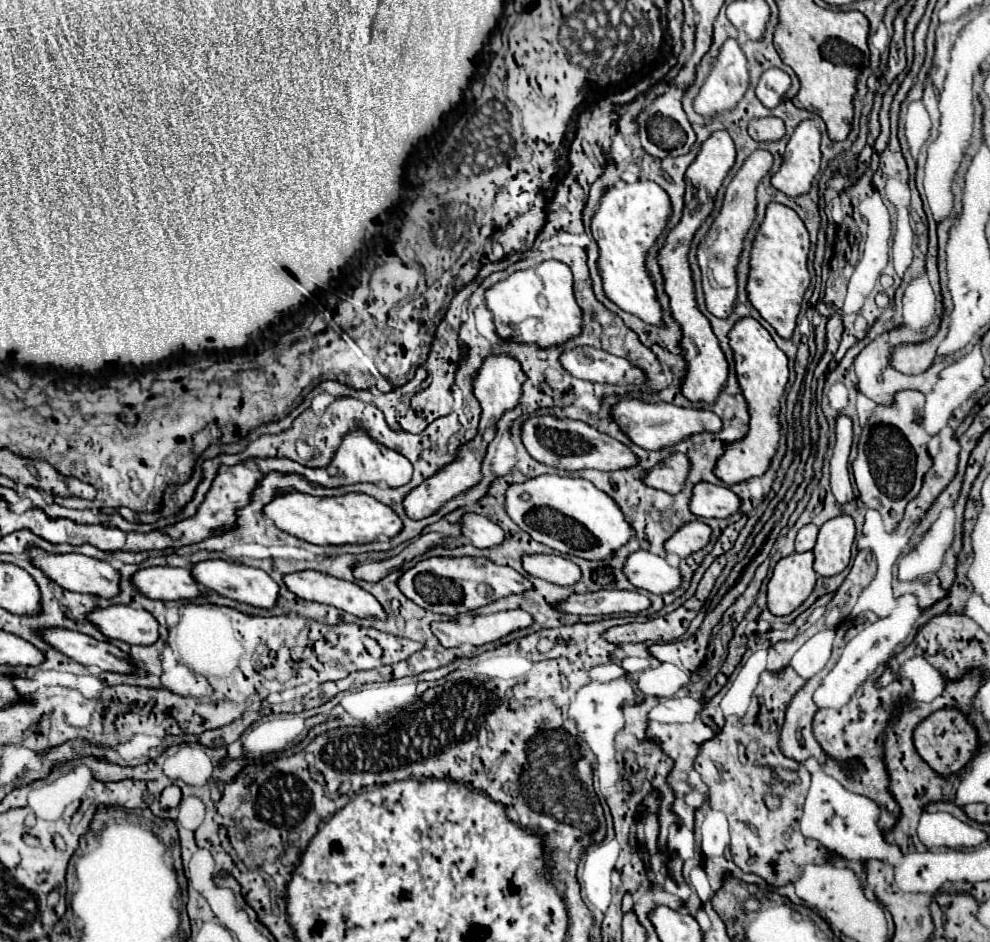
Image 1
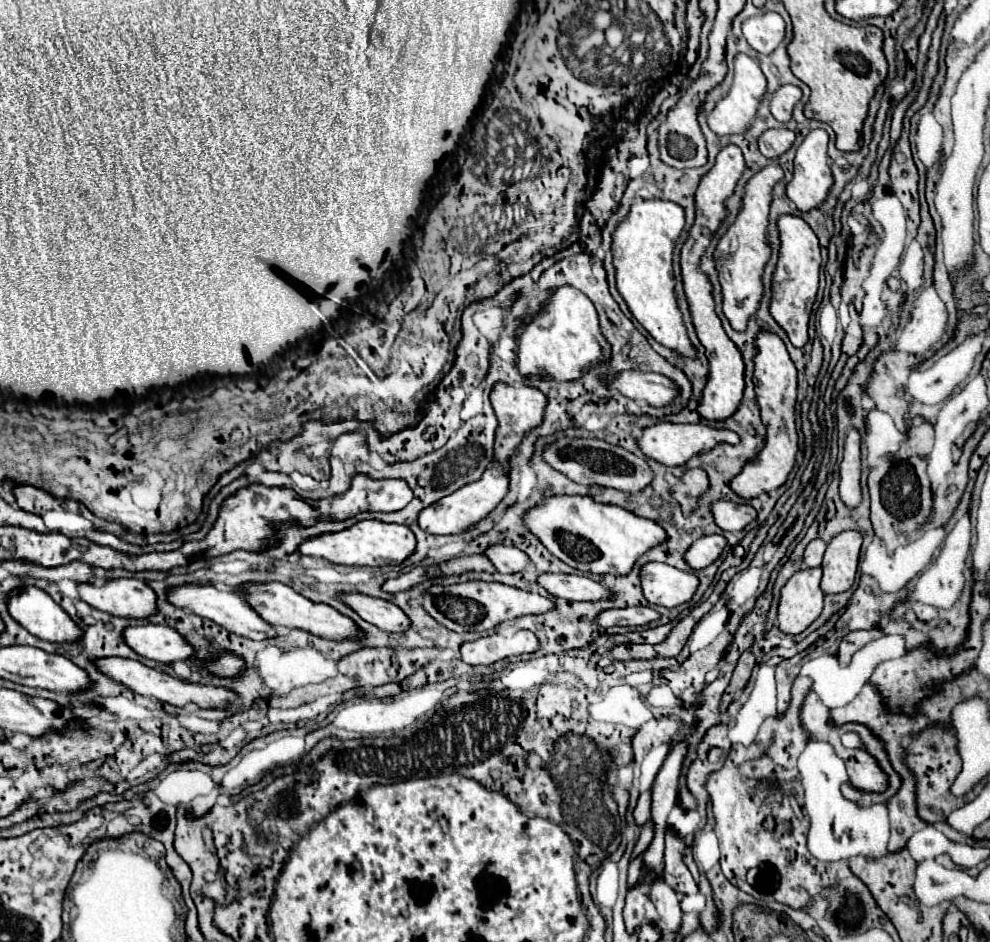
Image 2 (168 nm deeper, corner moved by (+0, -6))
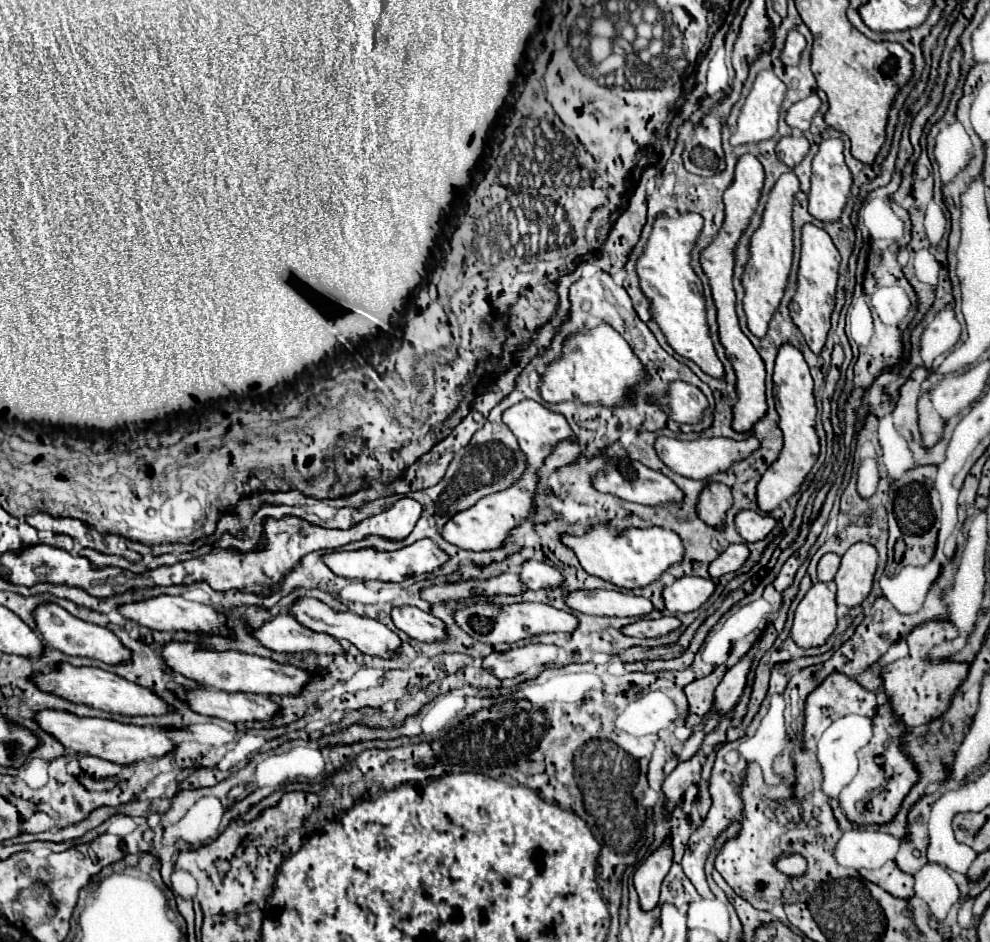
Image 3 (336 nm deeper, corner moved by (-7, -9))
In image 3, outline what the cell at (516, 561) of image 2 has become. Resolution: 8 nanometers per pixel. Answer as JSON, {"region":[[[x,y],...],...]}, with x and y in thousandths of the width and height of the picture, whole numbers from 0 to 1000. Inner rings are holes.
{"region":[[[539,594],[527,599],[525,614],[535,626],[558,626],[570,620],[570,611],[562,603]]]}

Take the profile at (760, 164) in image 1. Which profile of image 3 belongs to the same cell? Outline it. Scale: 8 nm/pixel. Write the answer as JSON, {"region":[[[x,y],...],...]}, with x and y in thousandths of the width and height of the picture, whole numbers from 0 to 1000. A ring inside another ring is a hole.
{"region":[[[796,183],[786,189],[784,197],[778,204],[770,238],[762,246],[758,255],[758,278],[752,285],[749,301],[754,308],[752,314],[752,329],[756,338],[756,348],[764,359],[772,359],[776,350],[776,342],[788,325],[792,314],[796,291],[800,285],[800,270],[802,270],[802,244],[800,244],[800,217],[802,206],[808,202],[808,193],[802,183]]]}

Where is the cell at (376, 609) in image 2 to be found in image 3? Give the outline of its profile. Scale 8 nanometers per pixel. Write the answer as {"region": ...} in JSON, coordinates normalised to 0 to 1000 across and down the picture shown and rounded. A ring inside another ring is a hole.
{"region":[[[418,643],[398,645],[396,658],[404,669],[408,669],[418,679],[424,679],[424,682],[451,679],[448,660],[424,645],[418,645]]]}

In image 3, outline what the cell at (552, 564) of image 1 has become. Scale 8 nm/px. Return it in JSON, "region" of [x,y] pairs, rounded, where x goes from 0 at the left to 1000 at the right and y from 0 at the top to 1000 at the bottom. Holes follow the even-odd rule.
{"region":[[[584,626],[572,633],[572,641],[588,652],[648,656],[659,650],[659,639],[648,633],[620,626]]]}

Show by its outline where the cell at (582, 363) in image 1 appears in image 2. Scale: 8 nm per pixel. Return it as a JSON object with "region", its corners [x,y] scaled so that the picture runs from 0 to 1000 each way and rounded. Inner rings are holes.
{"region":[[[643,392],[623,396],[615,404],[615,413],[623,413],[635,424],[649,424],[660,432],[670,432],[684,419],[682,407],[674,400],[666,396],[643,396]]]}

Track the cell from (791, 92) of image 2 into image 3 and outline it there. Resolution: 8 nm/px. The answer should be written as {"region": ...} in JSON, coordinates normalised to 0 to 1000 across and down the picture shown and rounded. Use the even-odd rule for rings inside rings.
{"region":[[[816,102],[816,104],[804,108],[804,110],[796,117],[796,121],[794,121],[796,134],[798,134],[798,136],[806,136],[806,138],[810,138],[810,140],[816,138],[818,132],[820,132],[822,121],[824,121],[826,115],[828,115],[828,110],[830,110],[830,108],[828,108],[826,102]]]}

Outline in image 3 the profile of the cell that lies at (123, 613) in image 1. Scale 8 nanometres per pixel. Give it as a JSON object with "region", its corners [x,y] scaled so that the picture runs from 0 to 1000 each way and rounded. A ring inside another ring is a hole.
{"region":[[[172,682],[164,688],[166,703],[182,713],[184,718],[198,722],[210,730],[226,732],[226,735],[255,735],[255,737],[271,737],[271,739],[301,739],[305,730],[315,722],[315,713],[299,709],[295,705],[283,705],[273,699],[242,694],[242,692],[216,692],[204,690],[200,684],[192,682]]]}

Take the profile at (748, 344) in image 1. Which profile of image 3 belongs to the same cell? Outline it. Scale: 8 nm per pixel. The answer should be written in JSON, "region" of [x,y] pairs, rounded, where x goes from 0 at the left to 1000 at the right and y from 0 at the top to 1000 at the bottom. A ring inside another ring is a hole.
{"region":[[[792,365],[788,369],[780,403],[782,403],[782,416],[784,416],[784,435],[788,439],[788,454],[792,459],[792,478],[788,480],[786,488],[772,501],[770,510],[766,512],[766,537],[770,544],[780,544],[792,531],[802,527],[828,484],[828,467],[824,461],[822,403],[806,369],[798,365]]]}

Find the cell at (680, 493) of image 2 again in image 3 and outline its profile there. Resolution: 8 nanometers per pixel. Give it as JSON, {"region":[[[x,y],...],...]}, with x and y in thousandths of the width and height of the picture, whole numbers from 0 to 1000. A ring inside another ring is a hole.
{"region":[[[719,512],[709,520],[705,531],[705,548],[715,558],[731,556],[731,548],[735,539],[739,539],[739,522],[733,514]]]}

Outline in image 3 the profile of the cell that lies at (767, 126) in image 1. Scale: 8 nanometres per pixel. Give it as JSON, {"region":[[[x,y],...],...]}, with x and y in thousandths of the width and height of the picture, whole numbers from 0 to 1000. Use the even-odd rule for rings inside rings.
{"region":[[[792,144],[792,146],[788,146],[788,151],[784,155],[786,170],[798,178],[806,176],[812,170],[812,166],[816,163],[816,159],[818,159],[818,153],[812,144]]]}

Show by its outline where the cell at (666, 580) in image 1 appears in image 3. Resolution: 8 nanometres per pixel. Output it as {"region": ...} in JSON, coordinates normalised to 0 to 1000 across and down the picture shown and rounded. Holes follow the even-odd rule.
{"region":[[[691,611],[685,614],[681,620],[671,624],[671,639],[673,645],[683,650],[701,650],[705,648],[723,626],[723,620],[719,616],[711,616],[705,611]]]}

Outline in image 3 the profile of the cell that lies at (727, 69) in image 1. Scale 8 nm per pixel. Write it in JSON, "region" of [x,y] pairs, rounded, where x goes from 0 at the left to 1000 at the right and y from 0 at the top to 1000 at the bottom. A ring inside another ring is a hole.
{"region":[[[770,74],[745,123],[745,136],[737,146],[739,155],[778,149],[786,140],[788,113],[794,104],[794,89],[778,74]]]}

